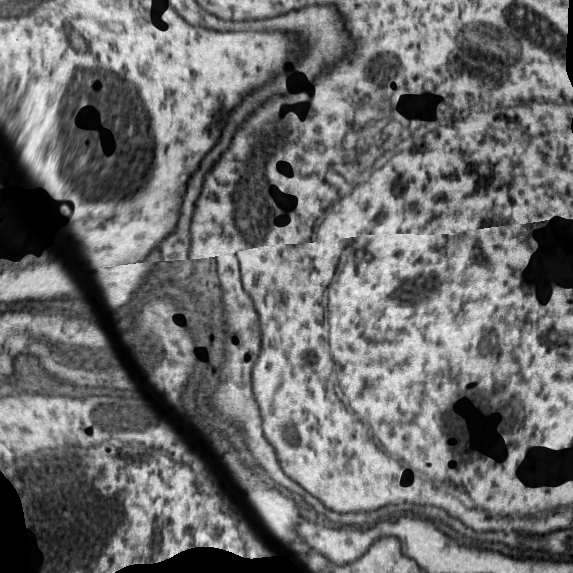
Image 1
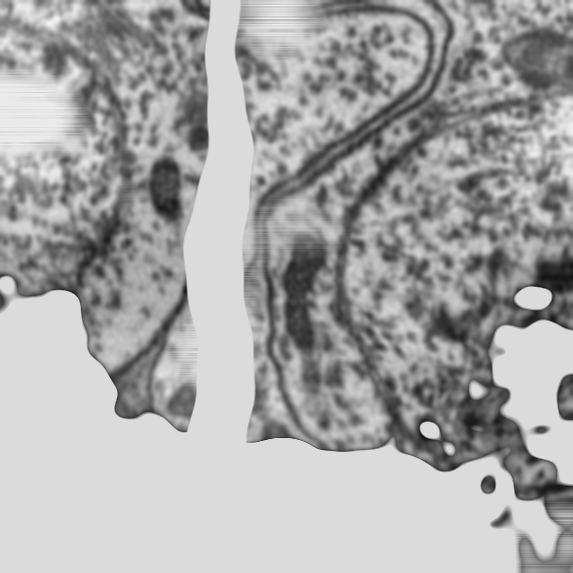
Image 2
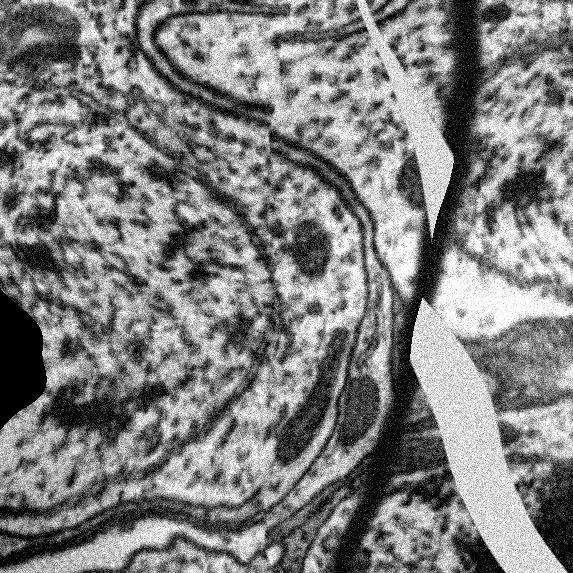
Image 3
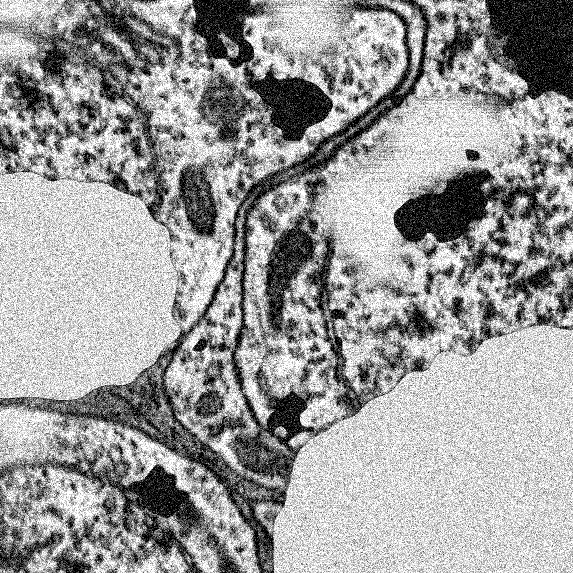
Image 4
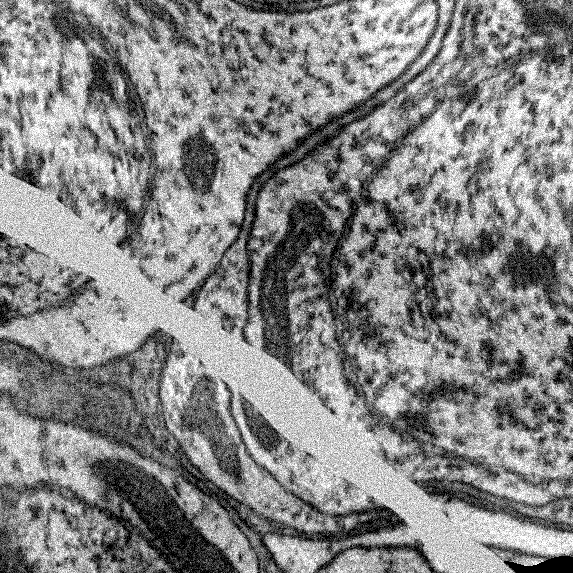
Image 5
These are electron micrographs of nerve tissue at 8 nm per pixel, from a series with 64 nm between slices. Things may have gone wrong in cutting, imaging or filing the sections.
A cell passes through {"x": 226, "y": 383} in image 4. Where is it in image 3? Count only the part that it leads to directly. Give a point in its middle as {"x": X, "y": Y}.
{"x": 367, "y": 407}

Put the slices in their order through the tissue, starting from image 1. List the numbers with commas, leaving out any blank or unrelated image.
1, 3, 5, 2, 4

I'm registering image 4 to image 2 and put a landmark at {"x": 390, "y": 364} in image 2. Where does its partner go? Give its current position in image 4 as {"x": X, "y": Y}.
{"x": 359, "y": 360}

